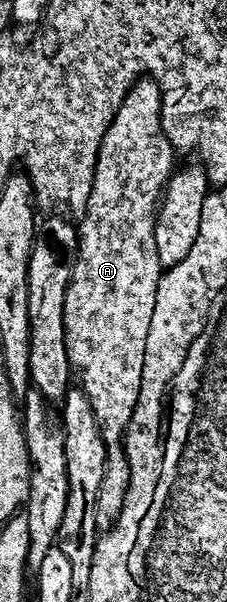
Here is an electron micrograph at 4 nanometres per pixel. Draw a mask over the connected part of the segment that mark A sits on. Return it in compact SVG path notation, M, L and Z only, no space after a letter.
M139 80L122 98L120 108L102 137L94 179L90 185L84 209L86 215L77 223L78 249L74 255L72 276L64 296L64 340L68 348L71 371L80 381L80 389L88 396L100 436L106 445L104 480L96 496L96 524L105 532L114 526L120 516L130 483L130 465L126 459L124 439L126 426L132 420L144 372L144 352L148 344L148 328L156 308L158 280L164 273L160 256L156 252L154 223L164 187L175 167L176 151L162 133L162 93L153 80Z

